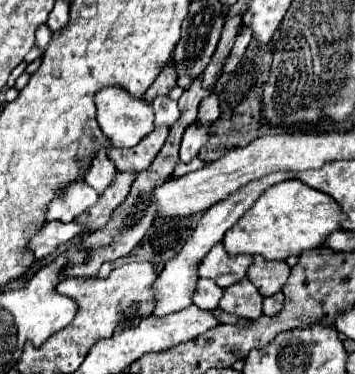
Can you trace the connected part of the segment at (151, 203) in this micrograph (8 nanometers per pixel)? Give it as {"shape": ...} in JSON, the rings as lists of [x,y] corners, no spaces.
{"shape":[[[200,76],[198,80],[192,82],[192,86],[188,90],[184,90],[184,94],[180,96],[178,100],[178,108],[180,108],[180,118],[176,120],[174,126],[170,126],[170,134],[168,134],[168,140],[166,144],[162,146],[160,154],[154,158],[154,162],[150,164],[148,170],[136,174],[136,180],[130,188],[130,194],[126,196],[126,200],[114,210],[112,218],[108,220],[108,224],[100,230],[100,232],[94,232],[94,234],[88,234],[84,236],[84,244],[86,248],[92,252],[92,256],[84,262],[84,264],[74,264],[74,266],[68,266],[64,276],[96,276],[98,274],[98,268],[102,262],[106,260],[116,260],[120,256],[126,256],[132,252],[132,248],[144,238],[144,234],[148,232],[152,220],[156,218],[156,200],[152,196],[152,188],[154,186],[160,186],[164,184],[170,176],[172,176],[172,170],[174,166],[178,164],[178,148],[180,148],[180,140],[182,140],[182,134],[184,130],[196,122],[196,112],[198,112],[198,104],[202,98],[206,98],[210,94],[210,90],[204,90],[200,86]]]}

